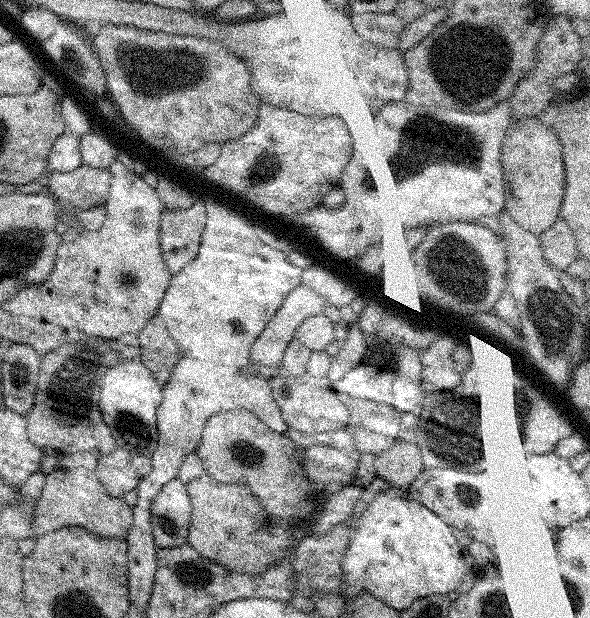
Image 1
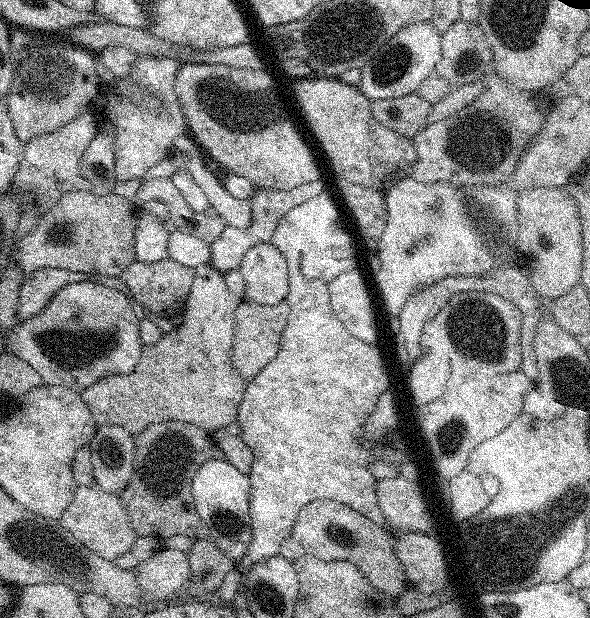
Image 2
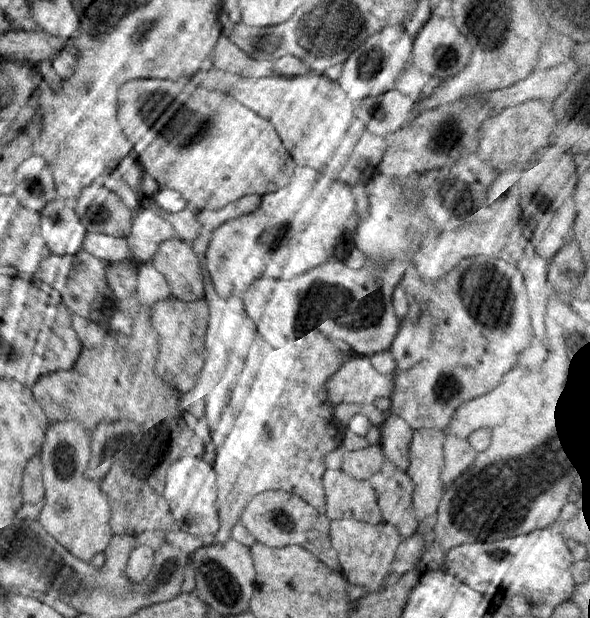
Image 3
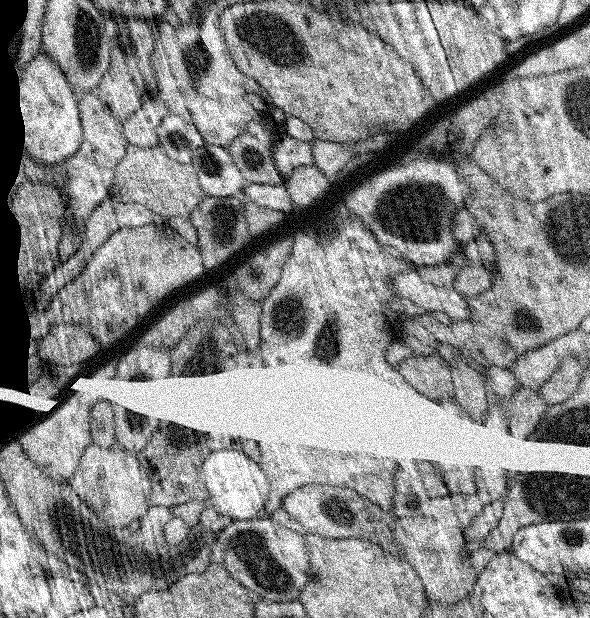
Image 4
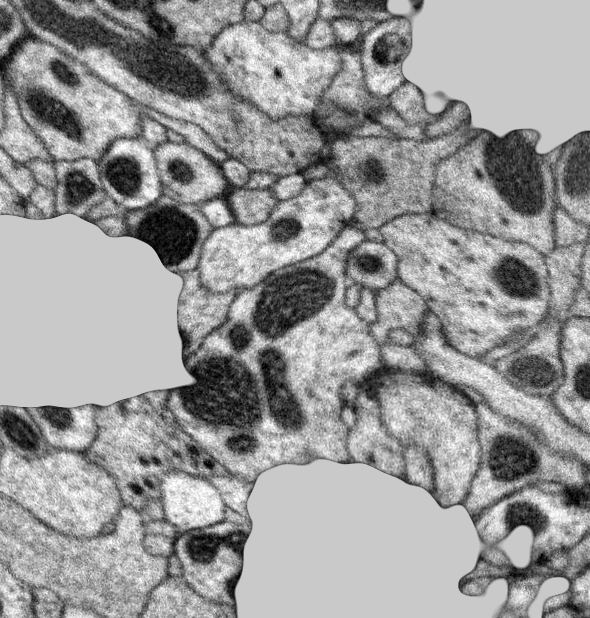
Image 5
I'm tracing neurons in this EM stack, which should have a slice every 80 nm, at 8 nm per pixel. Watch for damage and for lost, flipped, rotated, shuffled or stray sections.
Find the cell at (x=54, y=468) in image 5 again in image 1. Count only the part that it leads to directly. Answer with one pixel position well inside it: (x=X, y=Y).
(x=2, y=436)

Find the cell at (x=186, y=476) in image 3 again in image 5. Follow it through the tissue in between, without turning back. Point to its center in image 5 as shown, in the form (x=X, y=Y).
(x=190, y=502)

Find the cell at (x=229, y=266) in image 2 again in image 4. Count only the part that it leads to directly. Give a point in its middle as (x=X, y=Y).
(x=288, y=152)

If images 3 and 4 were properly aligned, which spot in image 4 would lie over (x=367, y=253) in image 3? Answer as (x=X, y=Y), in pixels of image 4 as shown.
(x=477, y=154)

